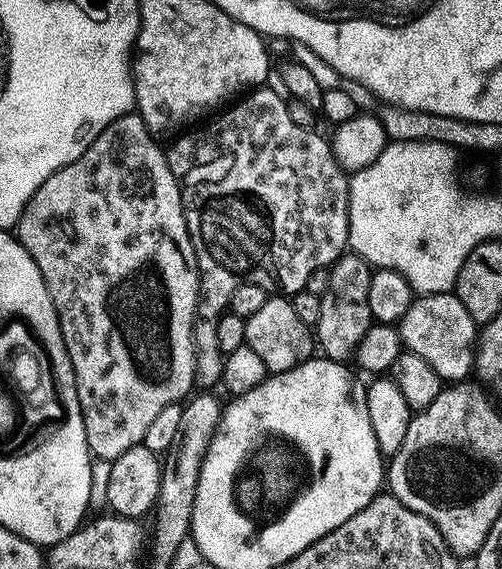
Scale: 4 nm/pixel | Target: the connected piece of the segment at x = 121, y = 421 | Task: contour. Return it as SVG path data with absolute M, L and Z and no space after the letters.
M132 112L113 120L109 128L60 170L53 172L33 192L29 204L25 204L23 215L17 223L17 237L20 244L33 256L33 264L37 264L37 272L41 272L41 280L45 280L45 288L49 288L49 296L53 300L53 308L57 312L57 320L61 328L61 336L65 340L65 348L69 352L69 360L73 360L73 372L77 384L77 400L81 404L83 423L87 433L87 447L96 459L114 460L121 452L129 452L129 448L140 445L149 432L149 424L161 413L161 408L169 408L174 402L182 403L192 393L195 386L195 327L197 325L197 309L199 307L199 269L195 259L195 249L187 231L187 221L183 211L183 192L176 171L167 163L164 147L158 146L156 135L147 129L143 118L138 112Z

